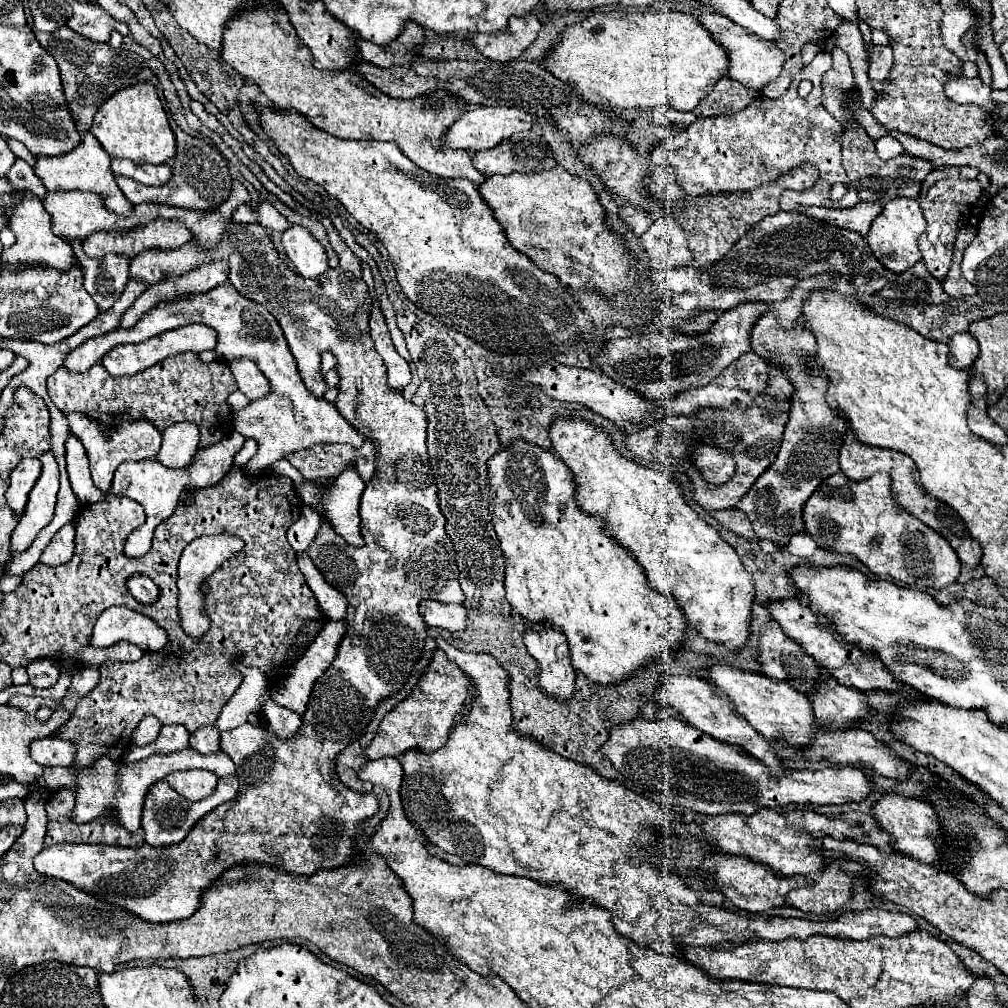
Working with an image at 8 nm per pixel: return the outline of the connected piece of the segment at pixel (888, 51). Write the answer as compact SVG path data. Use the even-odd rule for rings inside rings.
M872 45L868 75L872 81L884 81L890 75L892 67L892 47L890 45Z

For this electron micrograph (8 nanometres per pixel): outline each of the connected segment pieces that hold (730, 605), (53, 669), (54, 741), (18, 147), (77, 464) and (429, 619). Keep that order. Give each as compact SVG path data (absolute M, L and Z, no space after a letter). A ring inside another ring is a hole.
M558 417L550 427L550 439L558 459L572 471L576 483L576 499L574 499L576 505L584 513L604 519L606 535L610 535L616 543L620 543L624 549L628 549L634 555L634 559L646 573L650 589L674 597L686 621L694 625L694 629L704 639L720 643L730 651L744 649L750 635L750 621L752 621L750 607L754 601L754 585L750 573L746 573L736 551L718 535L718 531L710 527L706 521L702 521L688 507L678 485L668 477L664 477L662 473L636 465L618 455L608 435L586 421Z
M36 659L28 665L28 675L30 675L30 685L34 687L44 687L44 685L54 685L60 677L60 667L56 659Z
M46 737L46 739L32 741L30 751L32 751L32 759L44 767L48 765L68 767L74 759L76 747L70 741L64 741L58 737Z
M9 137L6 138L6 142L13 153L16 153L18 157L22 157L22 159L24 159L32 169L34 169L34 165L36 165L36 157L26 149L24 144L16 141L15 139L10 139Z
M70 435L66 443L66 461L68 461L68 477L72 483L74 495L82 503L88 503L88 479L90 479L88 457L82 443L74 435Z
M422 601L420 615L424 617L428 627L438 627L450 633L462 633L466 629L466 609L464 605L454 603L438 603L438 601Z

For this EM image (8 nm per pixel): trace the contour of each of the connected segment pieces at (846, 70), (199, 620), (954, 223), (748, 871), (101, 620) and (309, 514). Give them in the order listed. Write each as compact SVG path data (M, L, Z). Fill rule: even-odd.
M835 47L832 54L832 66L822 77L823 106L832 113L840 123L852 123L854 117L848 109L840 105L840 93L854 89L854 77L850 67L848 56L842 49Z
M210 535L210 537L194 539L182 551L182 557L178 561L178 581L176 581L176 585L178 585L178 615L180 615L182 629L190 639L200 641L202 635L210 629L210 617L208 617L208 613L204 609L204 595L202 595L202 591L208 593L208 585L202 583L202 581L208 575L212 575L228 555L234 555L242 547L244 547L244 541L240 537L234 537L234 535Z
M942 179L936 185L922 189L920 191L920 209L924 213L926 219L926 231L920 235L918 239L918 247L924 255L924 263L930 271L930 275L934 275L936 279L944 279L950 267L950 259L952 259L952 249L954 249L954 239L956 235L968 225L968 217L970 217L970 209L974 207L974 203L980 197L982 187L978 185L978 181L964 181L964 179Z
M706 855L702 861L704 869L716 867L716 889L736 907L750 911L750 913L764 913L774 907L782 907L786 903L786 895L792 889L800 889L812 885L810 877L802 875L778 875L772 867L752 861L744 855Z
M110 607L96 619L90 645L110 647L118 641L130 641L144 651L160 651L169 643L166 631L150 617L126 607Z
M304 507L300 519L288 529L288 541L290 541L292 549L296 553L306 551L310 547L310 543L314 541L318 529L320 529L320 515L314 509Z

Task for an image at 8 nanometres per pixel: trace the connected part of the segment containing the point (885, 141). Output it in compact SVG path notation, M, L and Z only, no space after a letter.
M882 137L876 141L876 155L884 161L902 155L902 145L894 137Z

